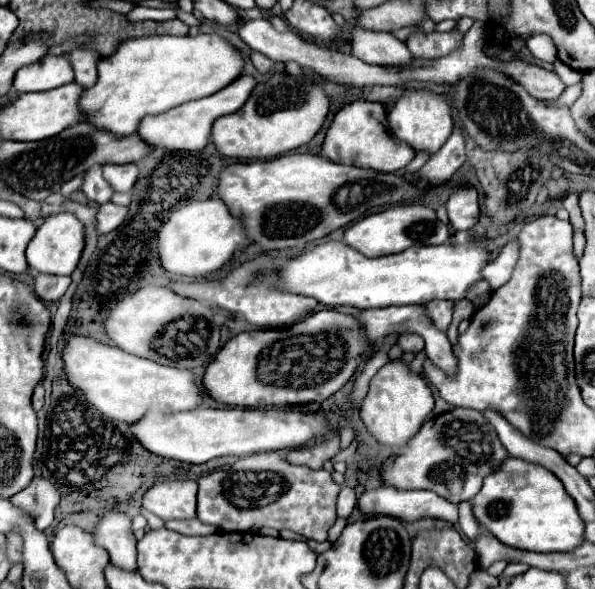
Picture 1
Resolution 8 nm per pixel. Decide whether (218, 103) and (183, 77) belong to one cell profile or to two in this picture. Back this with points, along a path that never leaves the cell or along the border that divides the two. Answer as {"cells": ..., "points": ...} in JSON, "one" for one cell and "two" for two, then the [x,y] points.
{"cells":"two","points":[[177,107],[182,106],[188,101],[195,101],[196,99],[203,99],[208,97],[208,95],[213,95],[216,91],[227,87],[233,80]]}

